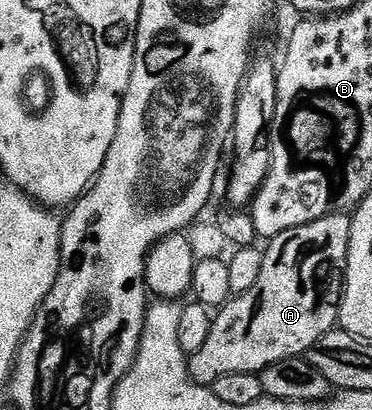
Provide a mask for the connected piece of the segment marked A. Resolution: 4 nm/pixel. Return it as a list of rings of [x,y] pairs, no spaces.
[[[341,213],[327,214],[321,220],[313,220],[309,224],[301,224],[297,228],[289,228],[285,232],[281,232],[276,238],[270,239],[263,250],[261,277],[257,280],[257,284],[253,284],[253,288],[249,288],[249,292],[232,297],[231,301],[214,315],[209,337],[206,338],[201,352],[192,354],[186,359],[187,370],[191,373],[191,381],[196,382],[199,386],[210,388],[214,382],[221,380],[221,376],[229,376],[229,372],[249,372],[250,374],[259,375],[262,370],[269,368],[269,364],[277,364],[277,360],[298,358],[306,355],[307,350],[313,348],[313,344],[317,344],[317,340],[321,340],[321,336],[325,336],[331,330],[336,329],[339,321],[339,304],[343,300],[343,284],[347,272],[350,235],[351,218],[346,213]]]

